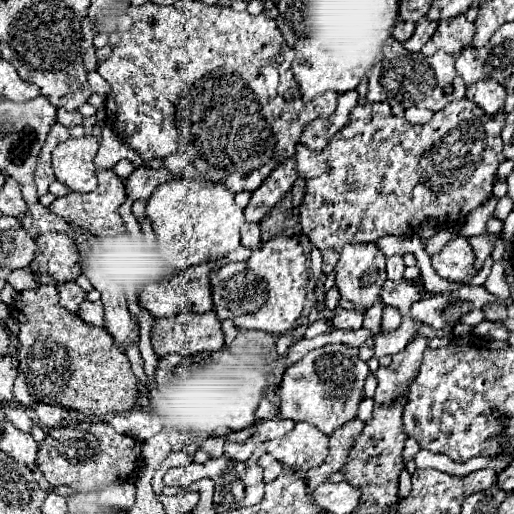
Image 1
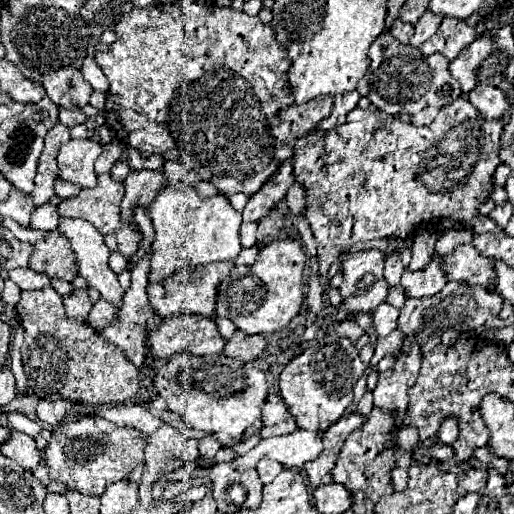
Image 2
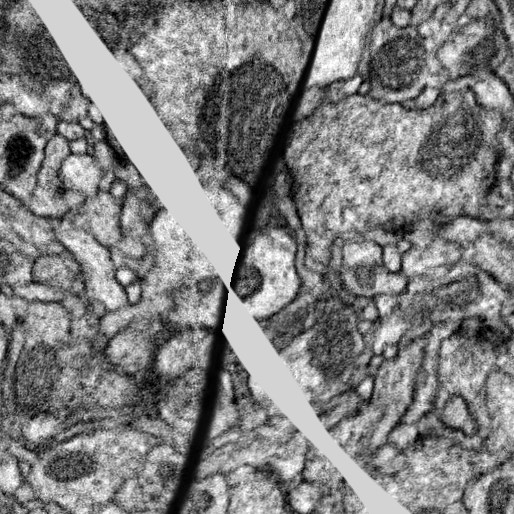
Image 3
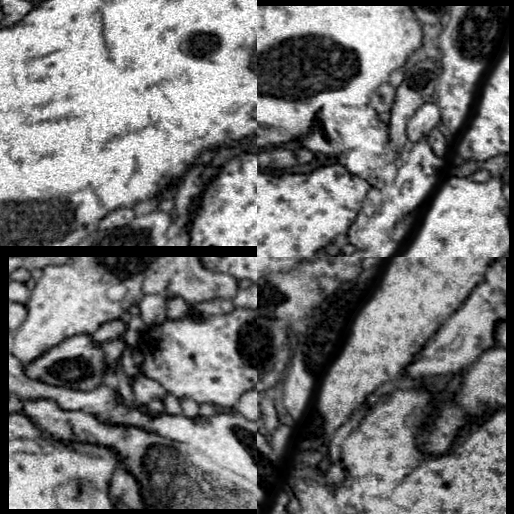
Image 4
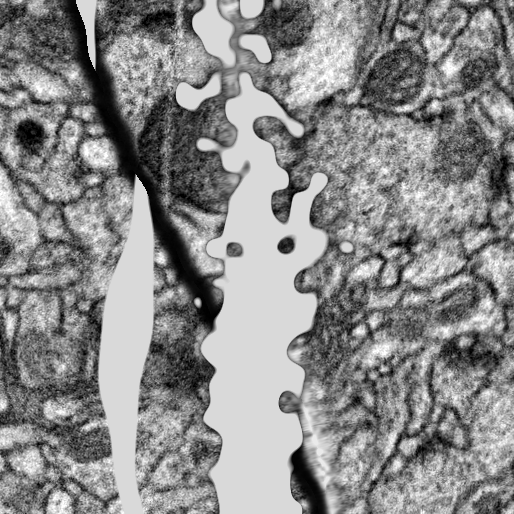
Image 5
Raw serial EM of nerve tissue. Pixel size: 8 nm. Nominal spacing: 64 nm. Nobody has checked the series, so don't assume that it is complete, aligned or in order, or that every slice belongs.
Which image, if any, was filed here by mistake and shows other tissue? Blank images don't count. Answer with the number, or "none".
4

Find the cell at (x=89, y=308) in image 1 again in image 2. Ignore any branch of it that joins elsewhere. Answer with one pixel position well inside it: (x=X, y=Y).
(x=102, y=313)

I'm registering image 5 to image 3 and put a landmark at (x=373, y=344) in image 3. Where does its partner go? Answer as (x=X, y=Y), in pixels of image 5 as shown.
(x=366, y=360)

